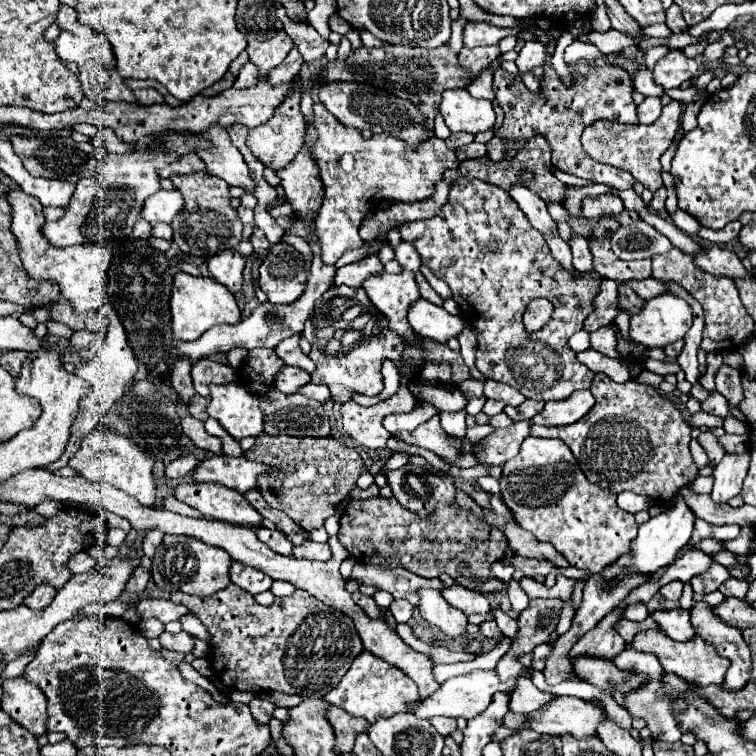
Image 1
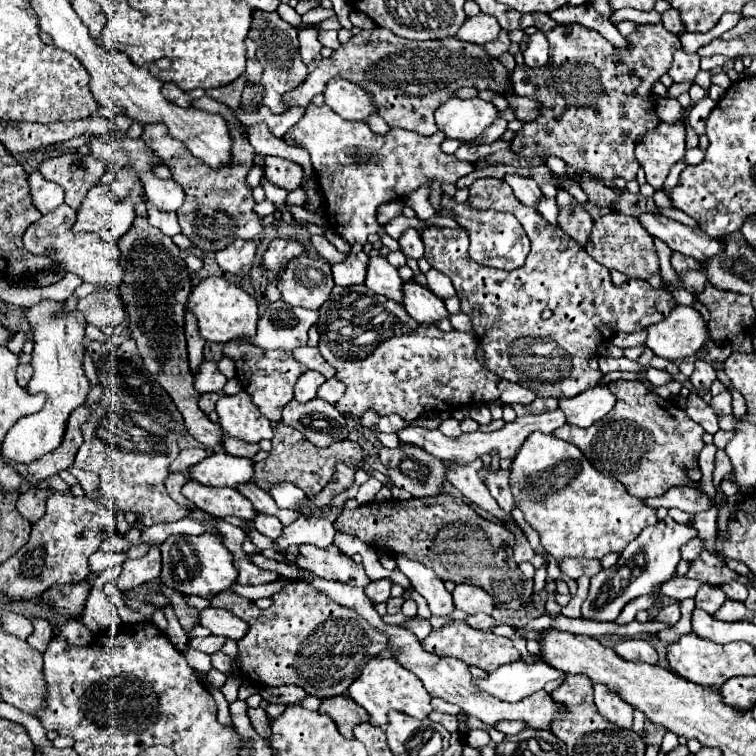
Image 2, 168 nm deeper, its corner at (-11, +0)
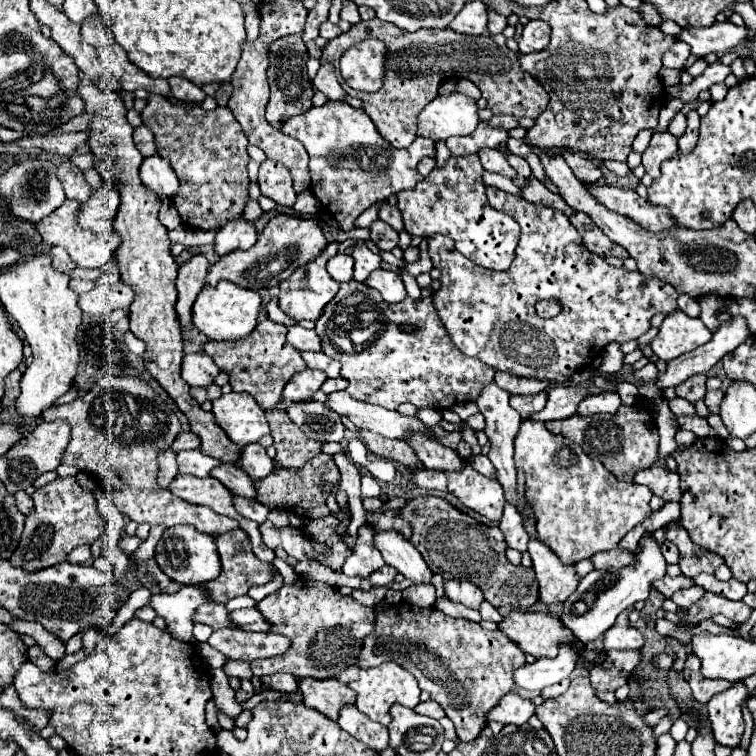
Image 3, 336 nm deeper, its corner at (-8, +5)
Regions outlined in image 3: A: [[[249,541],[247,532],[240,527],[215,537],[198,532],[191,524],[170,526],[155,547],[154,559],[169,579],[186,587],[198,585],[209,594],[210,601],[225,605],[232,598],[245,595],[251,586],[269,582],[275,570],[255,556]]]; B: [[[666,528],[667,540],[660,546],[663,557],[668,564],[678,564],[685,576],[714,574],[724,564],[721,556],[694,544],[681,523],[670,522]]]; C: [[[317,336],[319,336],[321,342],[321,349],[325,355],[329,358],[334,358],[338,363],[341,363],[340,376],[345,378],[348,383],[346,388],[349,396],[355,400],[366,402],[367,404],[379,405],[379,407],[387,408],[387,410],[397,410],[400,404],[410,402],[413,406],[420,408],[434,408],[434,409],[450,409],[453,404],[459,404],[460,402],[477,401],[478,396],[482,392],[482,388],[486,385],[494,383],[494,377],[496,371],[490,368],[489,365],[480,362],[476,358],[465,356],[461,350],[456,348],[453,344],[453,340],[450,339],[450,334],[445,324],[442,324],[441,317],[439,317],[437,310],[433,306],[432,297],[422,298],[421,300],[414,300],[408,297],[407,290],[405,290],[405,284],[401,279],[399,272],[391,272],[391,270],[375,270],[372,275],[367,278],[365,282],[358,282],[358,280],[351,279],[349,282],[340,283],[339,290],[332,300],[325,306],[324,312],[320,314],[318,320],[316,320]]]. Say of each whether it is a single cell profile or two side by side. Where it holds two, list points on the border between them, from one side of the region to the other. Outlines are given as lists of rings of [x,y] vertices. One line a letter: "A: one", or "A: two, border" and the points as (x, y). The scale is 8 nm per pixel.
A: two, border (216, 537), (215, 545), (220, 561), (220, 574), (214, 579), (207, 580), (198, 585)
B: two, border (667, 540), (678, 550), (678, 563)
C: two, border (364, 283), (373, 287), (391, 303), (397, 303), (407, 297)

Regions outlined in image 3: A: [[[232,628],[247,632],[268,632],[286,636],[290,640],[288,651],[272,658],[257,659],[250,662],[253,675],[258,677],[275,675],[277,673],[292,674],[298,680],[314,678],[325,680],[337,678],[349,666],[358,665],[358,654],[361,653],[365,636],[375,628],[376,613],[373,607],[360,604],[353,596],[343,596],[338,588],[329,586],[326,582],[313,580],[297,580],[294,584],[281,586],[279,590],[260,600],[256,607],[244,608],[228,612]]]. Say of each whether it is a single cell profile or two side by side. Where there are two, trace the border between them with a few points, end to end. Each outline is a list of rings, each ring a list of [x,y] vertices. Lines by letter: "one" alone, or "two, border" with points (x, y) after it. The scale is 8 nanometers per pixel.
A: two, border (255, 607), (267, 622), (269, 630)

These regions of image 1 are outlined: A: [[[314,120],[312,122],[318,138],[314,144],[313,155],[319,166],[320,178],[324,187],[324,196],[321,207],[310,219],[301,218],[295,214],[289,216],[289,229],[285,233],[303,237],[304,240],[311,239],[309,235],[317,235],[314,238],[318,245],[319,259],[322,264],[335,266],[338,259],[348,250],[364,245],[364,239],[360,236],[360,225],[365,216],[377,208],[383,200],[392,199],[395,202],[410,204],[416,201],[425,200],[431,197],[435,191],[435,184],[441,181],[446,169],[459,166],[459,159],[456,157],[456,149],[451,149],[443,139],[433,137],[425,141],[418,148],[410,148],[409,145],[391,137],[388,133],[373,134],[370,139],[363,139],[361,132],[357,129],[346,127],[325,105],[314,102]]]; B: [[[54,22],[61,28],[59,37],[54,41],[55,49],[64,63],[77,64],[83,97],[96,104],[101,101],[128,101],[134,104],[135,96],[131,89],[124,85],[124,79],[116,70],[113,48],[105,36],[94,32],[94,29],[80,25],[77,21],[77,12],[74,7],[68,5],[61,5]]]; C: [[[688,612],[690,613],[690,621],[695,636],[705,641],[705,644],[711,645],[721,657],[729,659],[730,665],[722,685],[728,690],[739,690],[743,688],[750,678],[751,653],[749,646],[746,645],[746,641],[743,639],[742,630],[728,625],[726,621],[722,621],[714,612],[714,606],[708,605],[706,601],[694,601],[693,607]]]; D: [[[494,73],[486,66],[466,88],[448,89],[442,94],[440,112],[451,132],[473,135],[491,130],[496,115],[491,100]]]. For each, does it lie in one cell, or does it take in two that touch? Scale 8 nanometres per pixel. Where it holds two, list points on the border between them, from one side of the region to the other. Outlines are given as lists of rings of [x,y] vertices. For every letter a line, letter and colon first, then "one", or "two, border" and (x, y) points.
A: one
B: one
C: one
D: two, border (466, 88), (473, 96), (490, 100)

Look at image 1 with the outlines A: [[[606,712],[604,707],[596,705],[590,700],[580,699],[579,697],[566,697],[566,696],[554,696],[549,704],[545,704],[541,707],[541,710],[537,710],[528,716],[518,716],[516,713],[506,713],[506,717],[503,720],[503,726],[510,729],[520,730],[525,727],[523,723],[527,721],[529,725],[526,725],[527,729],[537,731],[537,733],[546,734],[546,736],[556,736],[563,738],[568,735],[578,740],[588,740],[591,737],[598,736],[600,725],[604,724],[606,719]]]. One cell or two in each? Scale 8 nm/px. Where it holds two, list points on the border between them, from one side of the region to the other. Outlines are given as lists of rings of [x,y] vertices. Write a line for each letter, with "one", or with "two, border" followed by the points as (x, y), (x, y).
A: one

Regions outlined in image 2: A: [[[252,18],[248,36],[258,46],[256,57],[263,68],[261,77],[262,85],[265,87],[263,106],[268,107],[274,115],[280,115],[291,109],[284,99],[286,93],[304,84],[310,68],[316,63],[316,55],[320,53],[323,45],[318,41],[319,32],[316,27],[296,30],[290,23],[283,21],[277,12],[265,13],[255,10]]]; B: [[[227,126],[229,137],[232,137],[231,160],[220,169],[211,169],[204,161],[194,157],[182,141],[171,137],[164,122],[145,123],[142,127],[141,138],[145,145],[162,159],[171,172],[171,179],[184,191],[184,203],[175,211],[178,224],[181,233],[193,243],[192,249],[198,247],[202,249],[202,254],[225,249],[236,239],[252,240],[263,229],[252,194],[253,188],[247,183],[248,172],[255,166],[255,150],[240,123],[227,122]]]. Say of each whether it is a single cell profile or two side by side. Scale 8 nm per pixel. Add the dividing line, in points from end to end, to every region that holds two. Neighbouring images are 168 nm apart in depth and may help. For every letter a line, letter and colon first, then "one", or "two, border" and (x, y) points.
A: two, border (298, 30), (298, 50), (301, 60), (309, 68)
B: one

